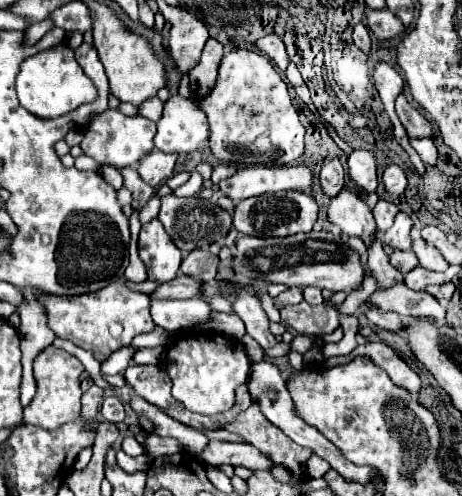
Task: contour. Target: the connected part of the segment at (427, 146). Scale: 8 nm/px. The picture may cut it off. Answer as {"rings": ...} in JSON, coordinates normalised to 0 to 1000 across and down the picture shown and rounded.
{"rings":[[[887,280],[892,296],[905,304],[909,321],[922,329],[922,333],[944,333],[944,321],[948,321],[948,304],[944,304],[944,292],[935,280]]]}

